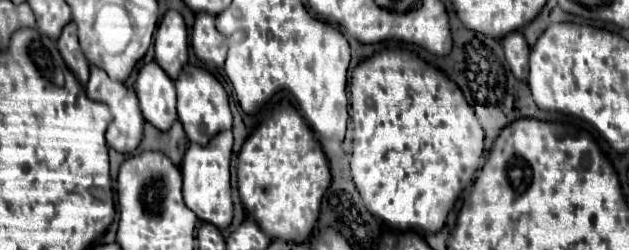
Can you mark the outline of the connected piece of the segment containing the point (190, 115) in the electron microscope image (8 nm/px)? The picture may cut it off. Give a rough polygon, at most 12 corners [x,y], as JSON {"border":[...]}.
{"border":[[184,65],[176,79],[178,119],[192,143],[232,129],[224,87]]}

